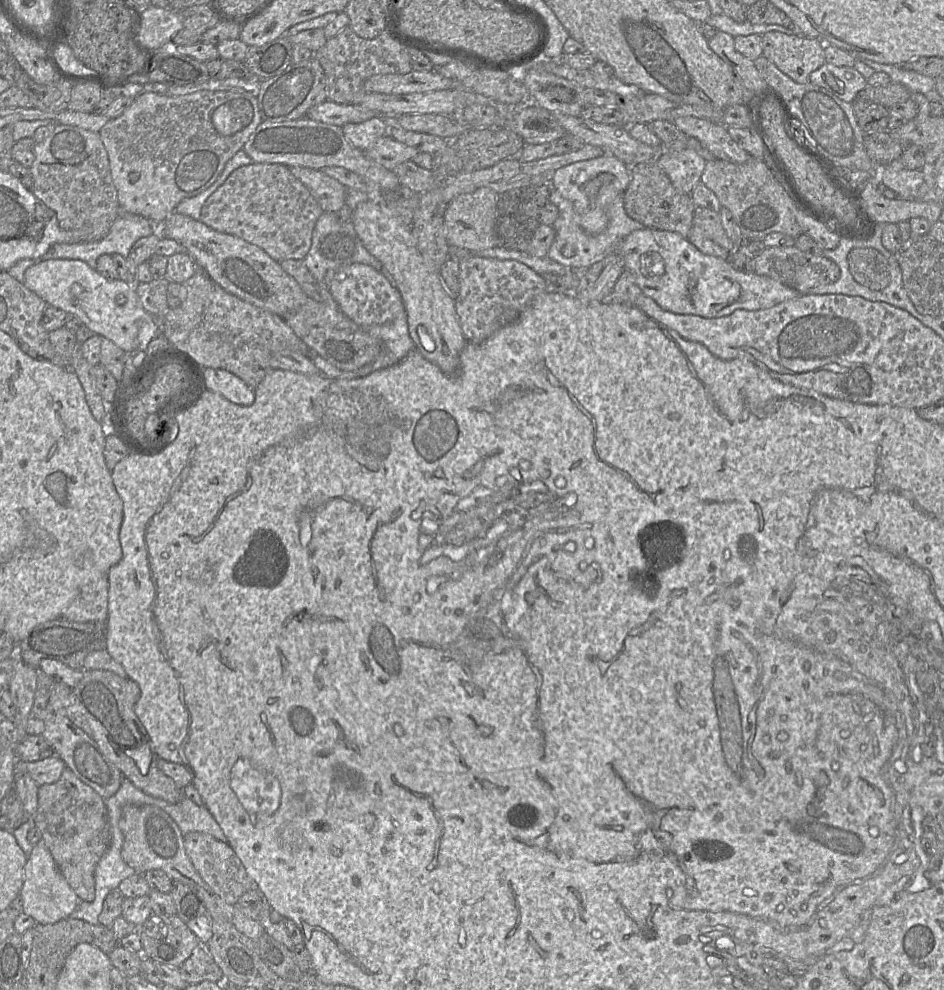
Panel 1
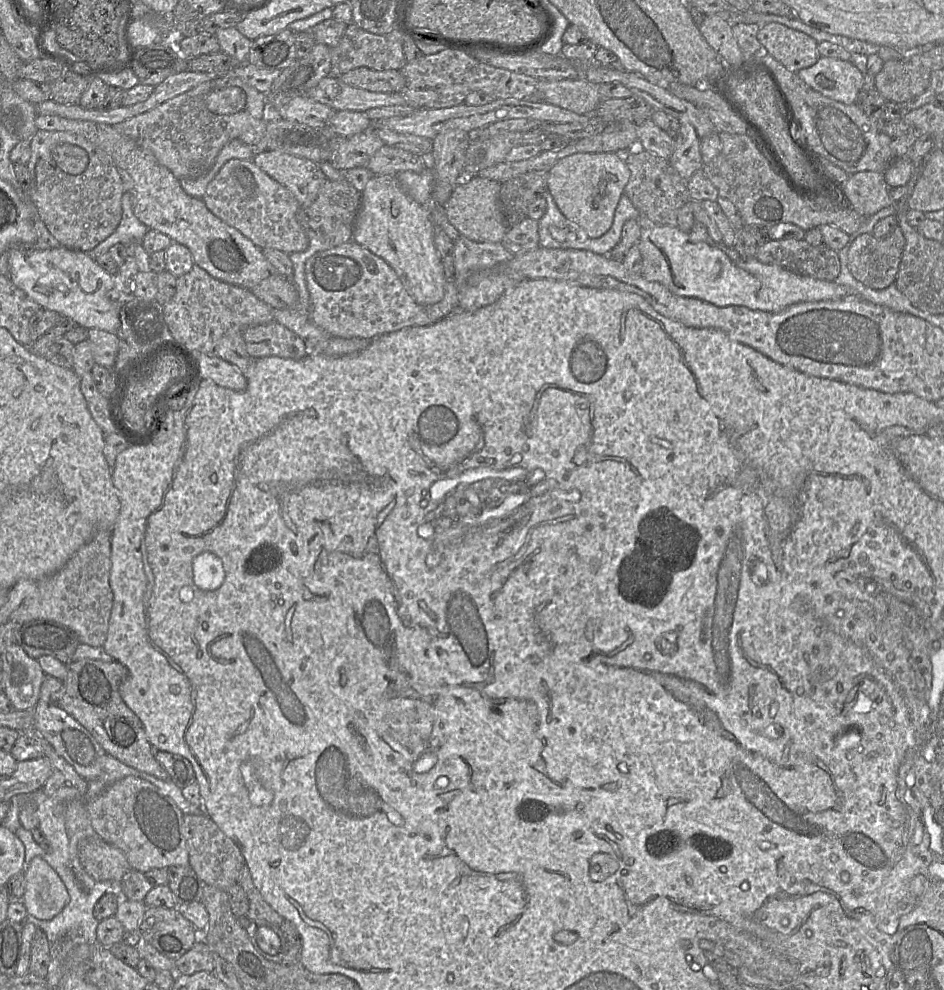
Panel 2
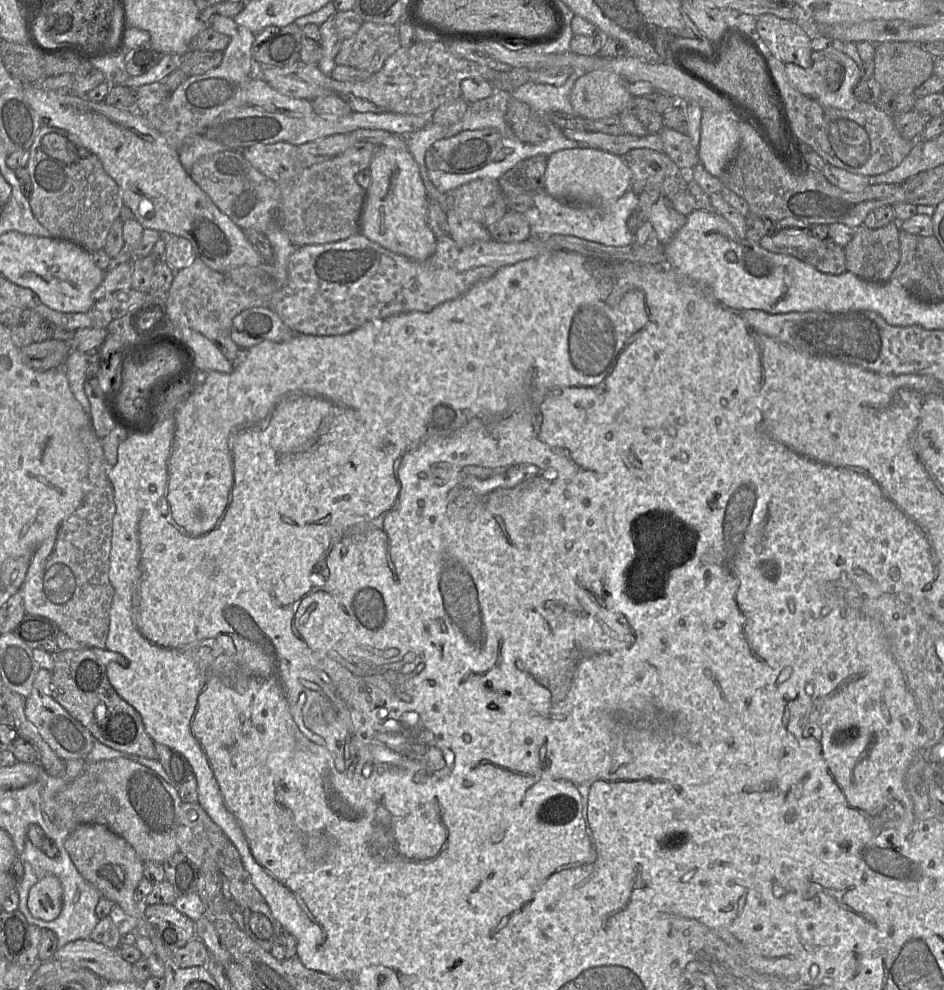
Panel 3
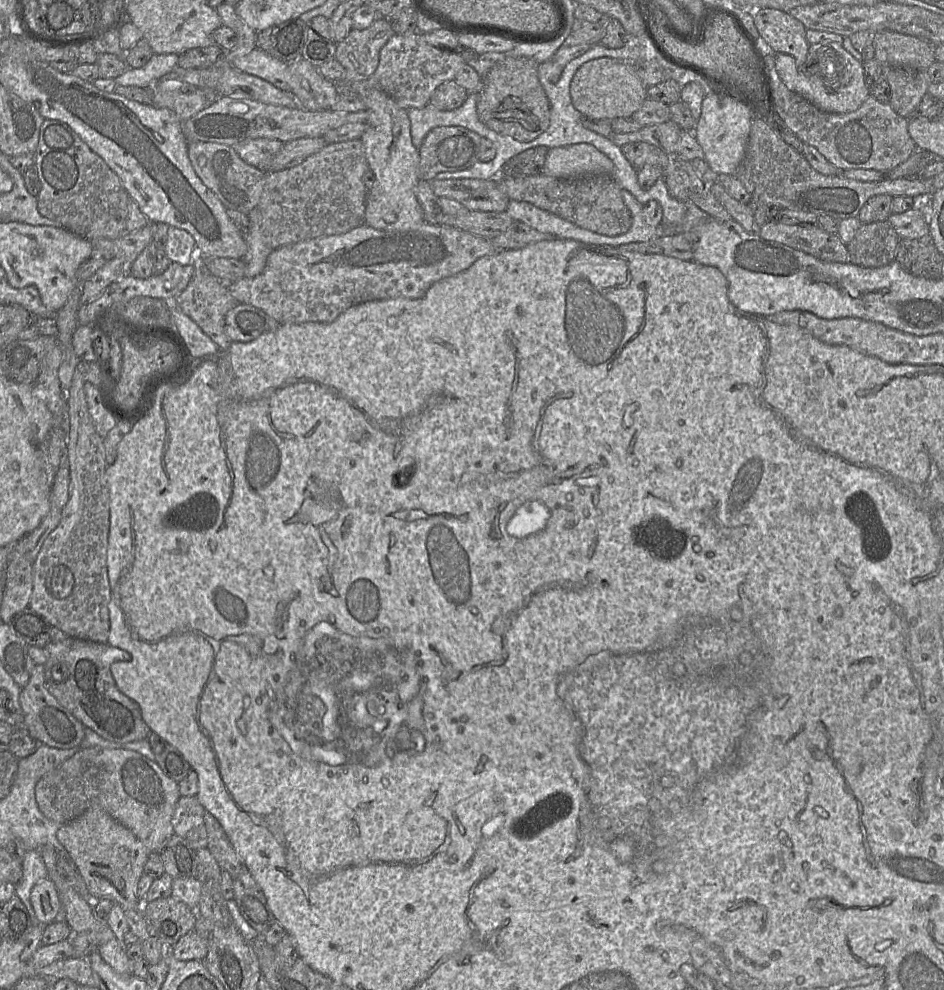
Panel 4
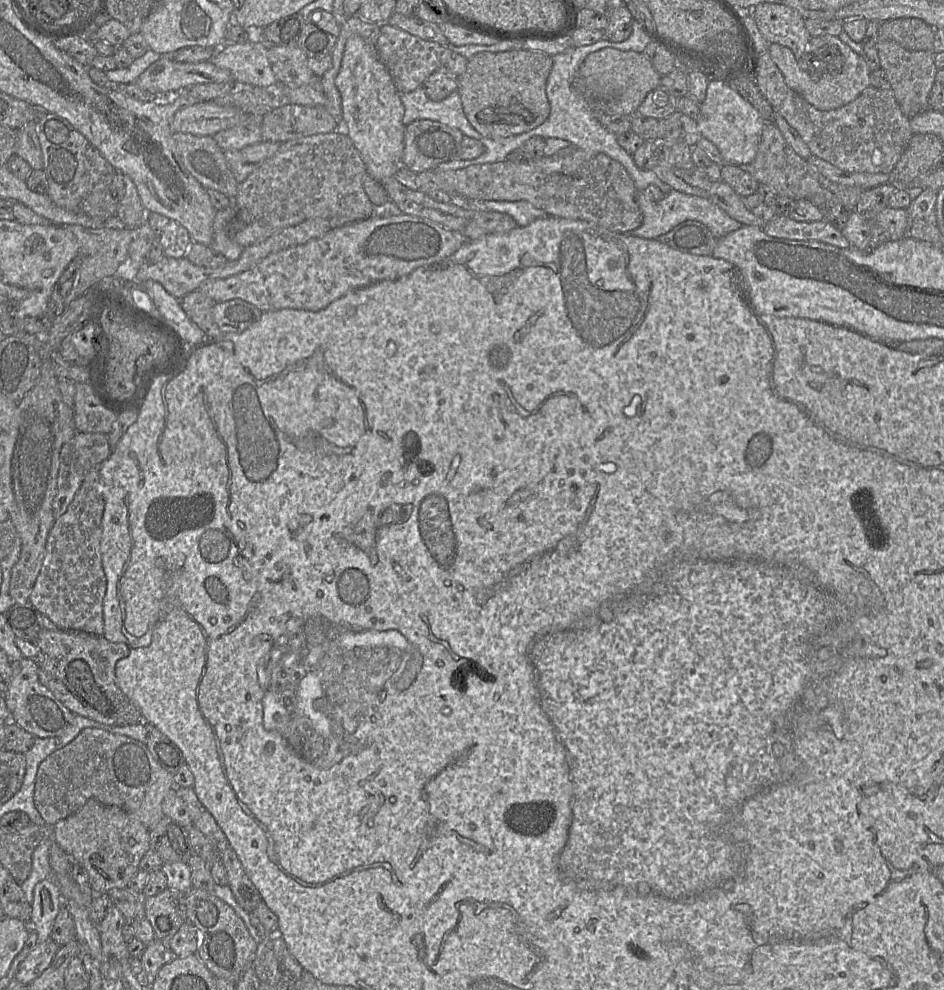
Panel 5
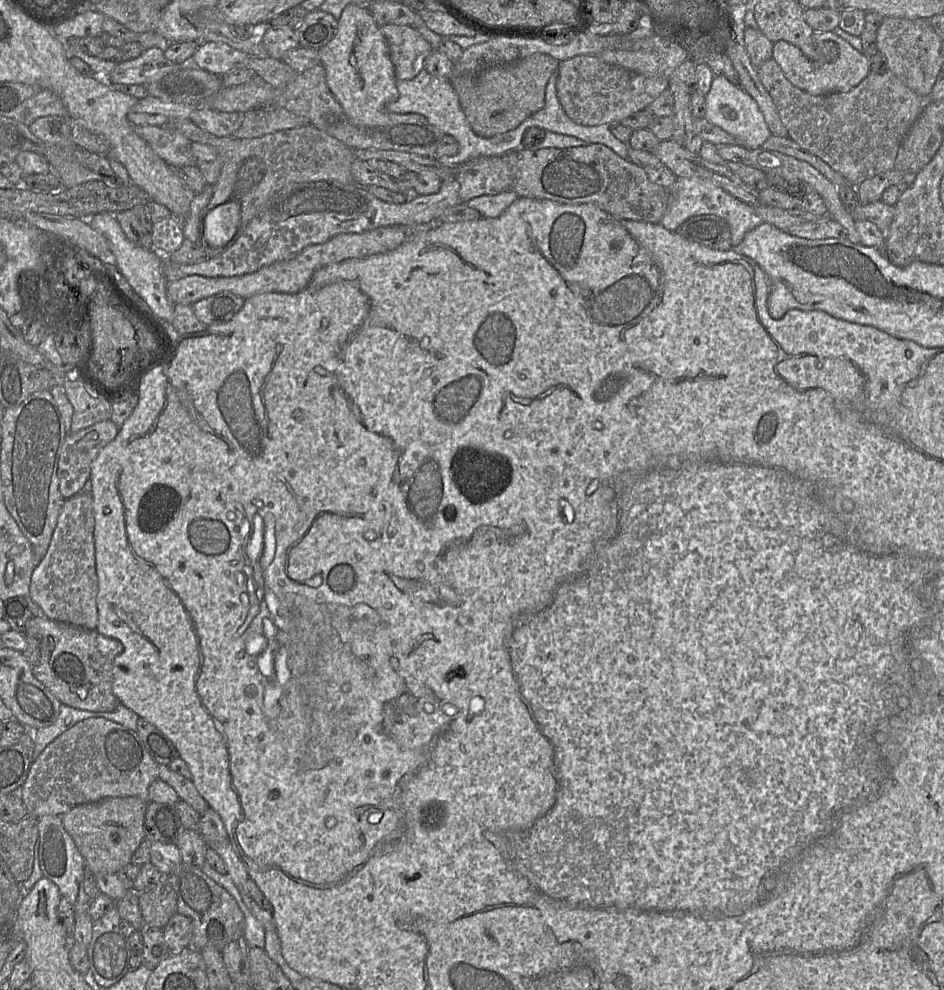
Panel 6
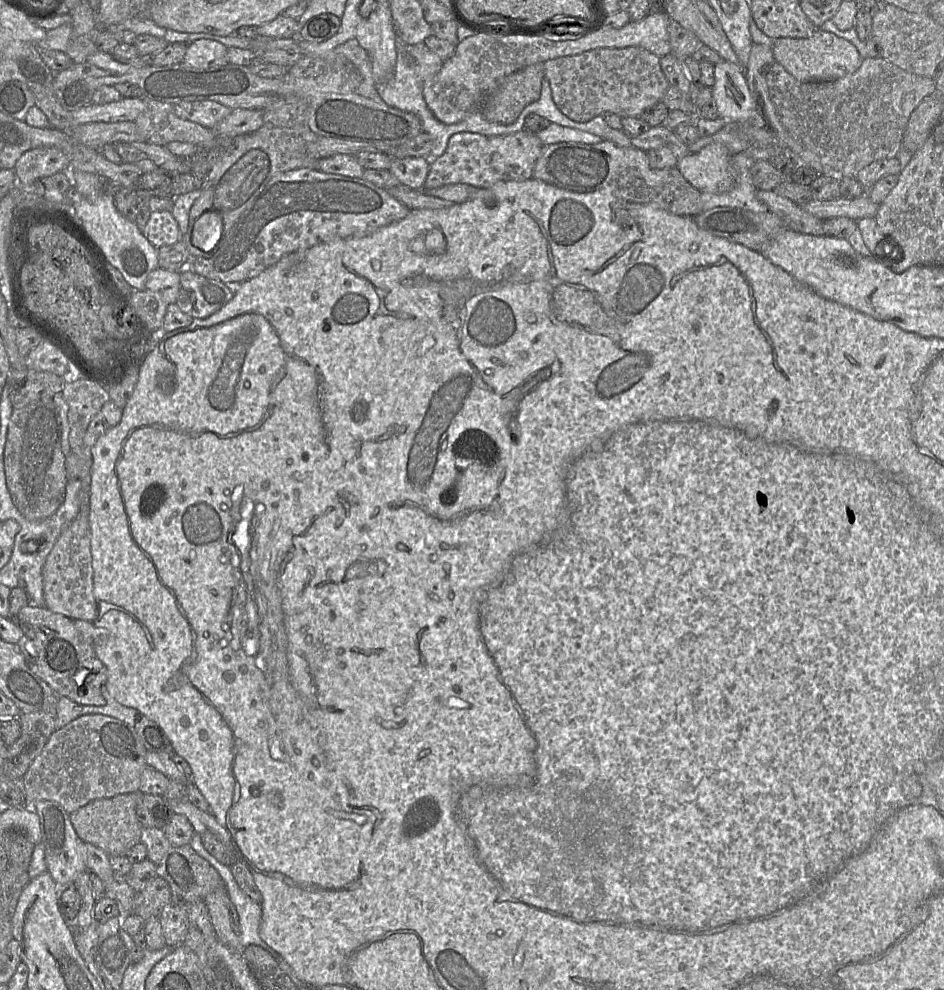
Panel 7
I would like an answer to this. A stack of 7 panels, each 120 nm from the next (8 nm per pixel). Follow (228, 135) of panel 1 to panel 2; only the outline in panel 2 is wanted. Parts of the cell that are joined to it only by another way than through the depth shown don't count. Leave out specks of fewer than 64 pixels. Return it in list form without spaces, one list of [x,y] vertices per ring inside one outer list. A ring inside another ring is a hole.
[[[216,77],[155,108],[112,125],[149,150],[177,179],[197,179],[214,165],[220,150],[249,126],[265,120],[266,98],[236,77]]]

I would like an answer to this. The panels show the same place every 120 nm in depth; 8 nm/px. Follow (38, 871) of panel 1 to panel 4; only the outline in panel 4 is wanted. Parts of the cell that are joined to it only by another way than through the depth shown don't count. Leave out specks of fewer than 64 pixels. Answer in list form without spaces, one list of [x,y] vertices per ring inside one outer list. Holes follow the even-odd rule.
[[[48,877],[34,885],[30,894],[30,901],[36,919],[42,926],[54,922],[61,910],[59,893],[53,881]]]

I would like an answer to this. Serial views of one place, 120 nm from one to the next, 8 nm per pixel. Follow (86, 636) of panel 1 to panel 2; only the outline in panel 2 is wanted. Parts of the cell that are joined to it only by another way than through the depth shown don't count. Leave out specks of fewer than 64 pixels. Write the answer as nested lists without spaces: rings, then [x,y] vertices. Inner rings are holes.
[[[37,619],[18,624],[17,644],[32,659],[52,656],[67,665],[80,644],[76,634],[55,621]]]

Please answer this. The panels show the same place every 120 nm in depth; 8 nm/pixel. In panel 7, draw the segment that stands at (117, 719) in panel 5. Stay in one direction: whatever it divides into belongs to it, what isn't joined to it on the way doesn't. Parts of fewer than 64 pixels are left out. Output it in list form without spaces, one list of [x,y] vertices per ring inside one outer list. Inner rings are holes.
[[[29,604],[20,609],[17,619],[22,636],[16,648],[31,671],[58,697],[67,697],[82,705],[106,704],[101,687],[106,683],[107,669],[98,659],[94,646],[95,639],[104,640],[109,631],[96,628],[92,622],[71,619],[51,612],[46,607],[39,608]]]

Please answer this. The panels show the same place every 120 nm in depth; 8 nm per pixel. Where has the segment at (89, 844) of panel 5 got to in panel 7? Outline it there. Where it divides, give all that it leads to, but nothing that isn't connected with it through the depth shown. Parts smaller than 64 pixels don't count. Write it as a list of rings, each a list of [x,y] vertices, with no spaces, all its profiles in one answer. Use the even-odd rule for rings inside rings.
[[[137,791],[93,800],[70,814],[71,823],[83,842],[93,844],[109,856],[127,856],[141,838],[143,826],[137,818],[136,807],[142,795],[142,792]]]

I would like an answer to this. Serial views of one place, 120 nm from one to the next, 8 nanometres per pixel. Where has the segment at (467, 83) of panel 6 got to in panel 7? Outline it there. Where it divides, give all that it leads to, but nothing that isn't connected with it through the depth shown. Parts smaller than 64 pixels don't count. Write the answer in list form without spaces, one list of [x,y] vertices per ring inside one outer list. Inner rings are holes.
[[[542,62],[511,73],[485,98],[479,110],[489,122],[512,124],[527,105],[539,99],[544,76]]]

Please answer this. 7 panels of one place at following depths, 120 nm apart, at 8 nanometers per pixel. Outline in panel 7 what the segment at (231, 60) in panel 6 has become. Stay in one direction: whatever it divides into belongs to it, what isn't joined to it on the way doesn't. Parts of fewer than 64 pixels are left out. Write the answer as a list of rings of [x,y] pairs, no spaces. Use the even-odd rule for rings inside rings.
[[[200,39],[187,45],[187,50],[182,61],[185,67],[207,69],[211,66],[225,65],[227,59],[227,46],[209,39]]]

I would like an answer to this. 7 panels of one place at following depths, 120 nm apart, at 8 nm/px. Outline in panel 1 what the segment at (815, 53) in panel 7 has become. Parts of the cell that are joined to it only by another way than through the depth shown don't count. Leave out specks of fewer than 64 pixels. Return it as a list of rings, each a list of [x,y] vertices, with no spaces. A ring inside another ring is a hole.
[[[828,62],[809,75],[809,82],[831,91],[840,100],[849,103],[867,85],[867,80],[854,67],[838,67]]]

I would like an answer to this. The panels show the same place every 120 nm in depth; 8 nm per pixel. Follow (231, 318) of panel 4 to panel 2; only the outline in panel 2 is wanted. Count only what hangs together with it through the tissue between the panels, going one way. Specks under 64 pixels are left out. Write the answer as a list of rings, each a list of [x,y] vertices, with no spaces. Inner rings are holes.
[[[276,320],[247,327],[243,338],[254,359],[277,356],[300,360],[308,355],[304,341]]]

